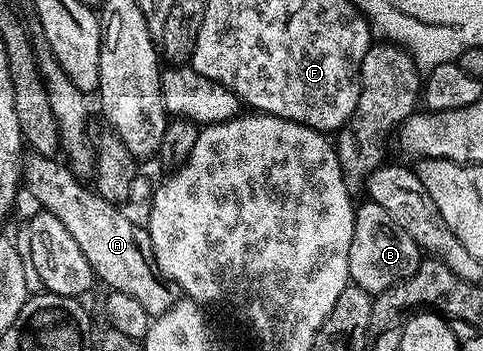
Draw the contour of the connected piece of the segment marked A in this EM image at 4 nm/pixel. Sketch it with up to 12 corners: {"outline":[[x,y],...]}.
{"outline":[[36,153],[24,190],[67,225],[94,276],[150,317],[175,295],[151,237],[64,162]]}

